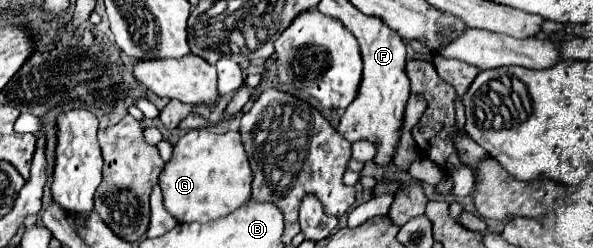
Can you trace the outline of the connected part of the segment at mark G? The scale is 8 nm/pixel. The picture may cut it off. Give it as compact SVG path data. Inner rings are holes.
M205 128L189 130L173 146L173 156L165 164L159 186L163 190L163 204L179 222L209 224L229 216L247 200L251 200L251 168L239 132L213 134Z

